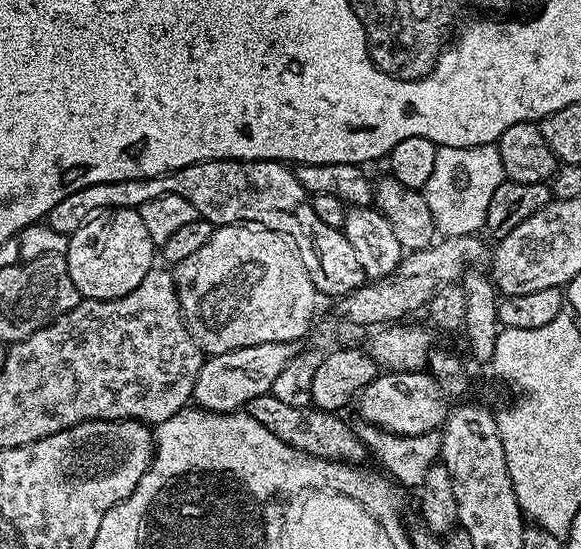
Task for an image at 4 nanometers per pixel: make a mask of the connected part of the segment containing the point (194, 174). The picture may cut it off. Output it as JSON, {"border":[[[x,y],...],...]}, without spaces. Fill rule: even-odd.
{"border":[[[206,160],[193,166],[185,166],[176,172],[169,172],[166,176],[154,176],[151,180],[126,180],[125,182],[105,182],[97,186],[85,186],[69,198],[61,198],[57,206],[48,212],[45,223],[65,234],[70,238],[79,227],[87,220],[91,219],[96,212],[102,212],[108,208],[137,208],[149,198],[161,198],[161,194],[181,194],[185,202],[193,202],[193,206],[198,210],[202,219],[208,220],[212,226],[222,226],[224,224],[242,224],[243,221],[261,222],[289,238],[297,246],[301,254],[301,262],[305,262],[305,270],[309,270],[309,278],[313,278],[313,286],[316,293],[334,298],[342,298],[357,290],[365,283],[365,277],[361,270],[361,261],[357,259],[357,253],[353,251],[353,246],[349,246],[349,238],[340,229],[333,226],[325,226],[317,214],[313,214],[313,206],[308,202],[309,194],[297,182],[294,171],[286,163],[278,160]]]}

